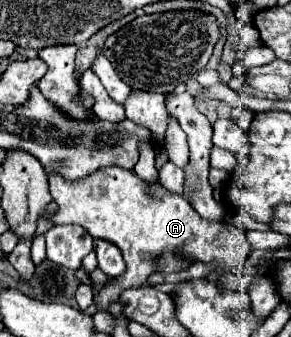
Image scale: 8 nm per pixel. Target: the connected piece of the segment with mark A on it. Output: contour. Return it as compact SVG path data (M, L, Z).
M105 167L79 181L65 181L59 175L49 175L49 189L59 211L51 215L53 225L81 225L93 239L105 239L117 245L125 257L127 271L121 277L111 279L97 295L95 301L105 311L111 301L119 299L119 293L129 287L139 287L155 273L155 261L167 251L181 251L189 263L209 263L215 273L241 271L247 267L251 245L245 229L231 223L213 223L201 219L193 207L181 197L165 191L159 183L147 185L133 171L121 167Z

